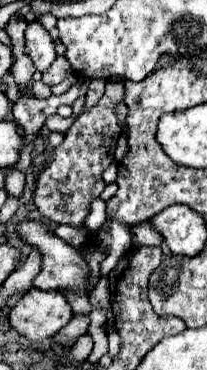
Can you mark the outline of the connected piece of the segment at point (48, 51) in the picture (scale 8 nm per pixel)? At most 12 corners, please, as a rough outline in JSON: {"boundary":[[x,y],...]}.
{"boundary":[[39,21],[27,25],[25,51],[37,71],[57,57],[55,41]]}

